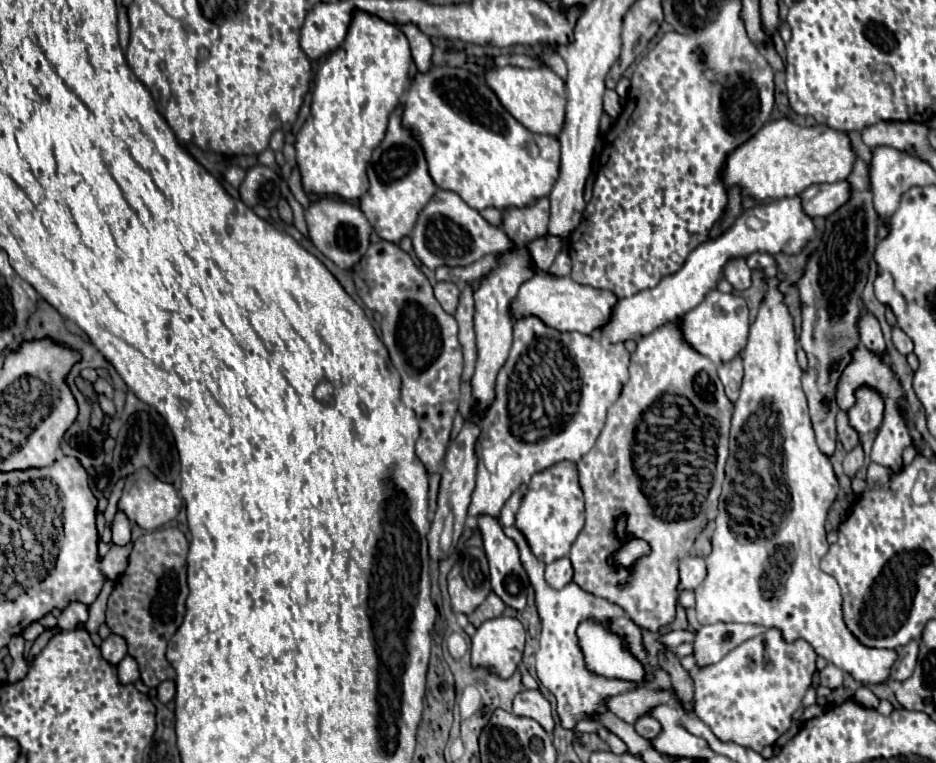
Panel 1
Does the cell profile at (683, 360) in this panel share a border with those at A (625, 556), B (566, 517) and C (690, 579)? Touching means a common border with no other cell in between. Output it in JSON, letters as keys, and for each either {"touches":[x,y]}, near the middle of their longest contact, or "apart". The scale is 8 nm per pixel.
{"A":{"touches":[635,560]},"B":{"touches":[584,508]},"C":{"touches":[678,571]}}

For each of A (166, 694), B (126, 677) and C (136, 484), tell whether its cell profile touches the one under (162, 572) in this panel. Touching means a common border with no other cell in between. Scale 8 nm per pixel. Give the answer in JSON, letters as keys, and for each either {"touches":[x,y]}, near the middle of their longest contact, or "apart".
{"A":{"touches":[164,681]},"B":{"touches":[136,663]},"C":{"touches":[158,528]}}

